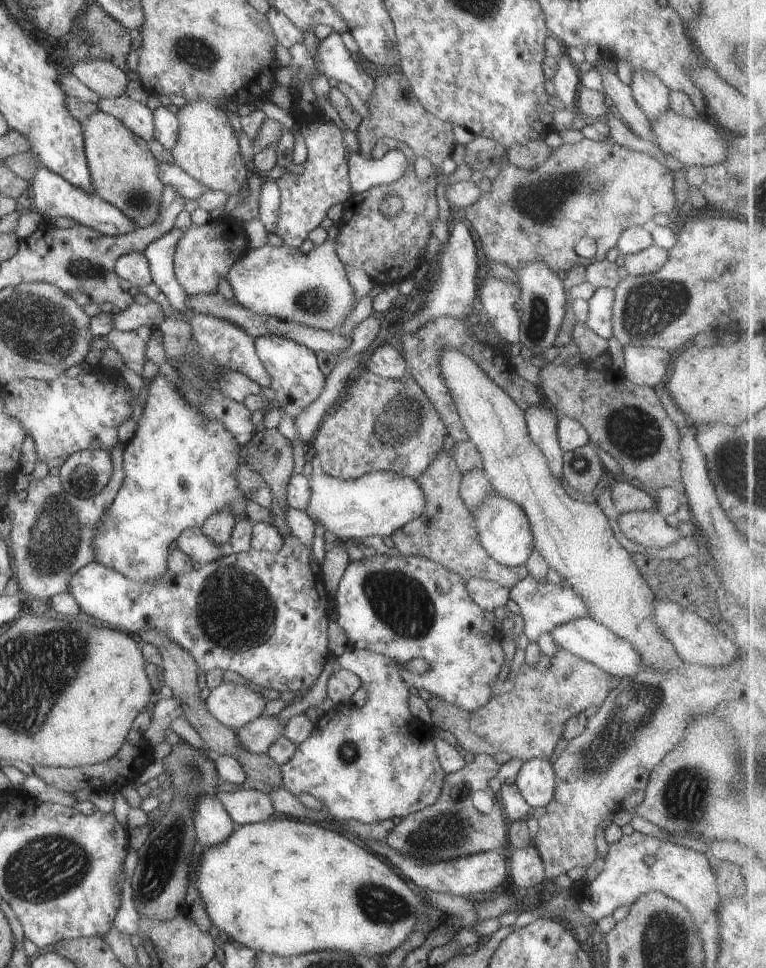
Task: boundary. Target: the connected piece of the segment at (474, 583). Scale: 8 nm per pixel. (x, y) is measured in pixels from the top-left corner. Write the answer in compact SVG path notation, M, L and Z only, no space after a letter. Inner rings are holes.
M468 578L465 581L465 588L470 598L474 600L483 610L494 611L495 608L506 608L510 599L510 589L476 578Z

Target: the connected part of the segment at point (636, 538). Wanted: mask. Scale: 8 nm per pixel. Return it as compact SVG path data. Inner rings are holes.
M656 509L622 513L618 522L623 535L642 546L664 548L681 538Z

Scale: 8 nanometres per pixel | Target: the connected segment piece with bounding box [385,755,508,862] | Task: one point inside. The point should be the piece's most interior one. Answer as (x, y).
(467, 819)

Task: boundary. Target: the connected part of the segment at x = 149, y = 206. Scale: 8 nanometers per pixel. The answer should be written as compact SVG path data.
M92 108L88 113L88 118L82 124L82 130L87 166L96 195L118 208L126 218L130 218L136 224L136 228L146 228L146 226L154 224L158 218L158 210L160 210L162 192L165 190L165 186L160 180L158 161L152 155L147 142L128 130L118 118L96 108Z

